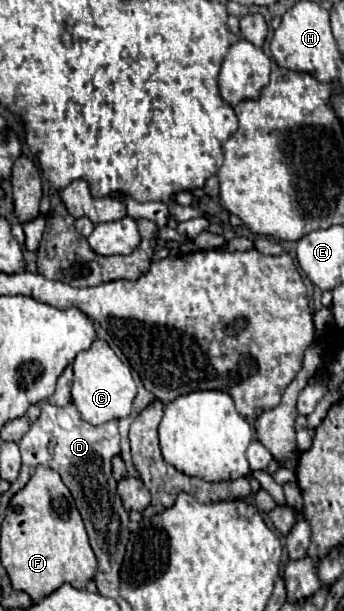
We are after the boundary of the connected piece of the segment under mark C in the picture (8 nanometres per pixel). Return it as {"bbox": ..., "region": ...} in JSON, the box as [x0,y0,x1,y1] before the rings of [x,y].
{"bbox":[73,339,137,423],"region":[[[95,339],[87,351],[81,351],[73,363],[73,403],[77,405],[83,419],[89,423],[107,423],[113,419],[129,417],[131,405],[137,393],[131,369],[115,355],[115,351],[103,339]]]}

